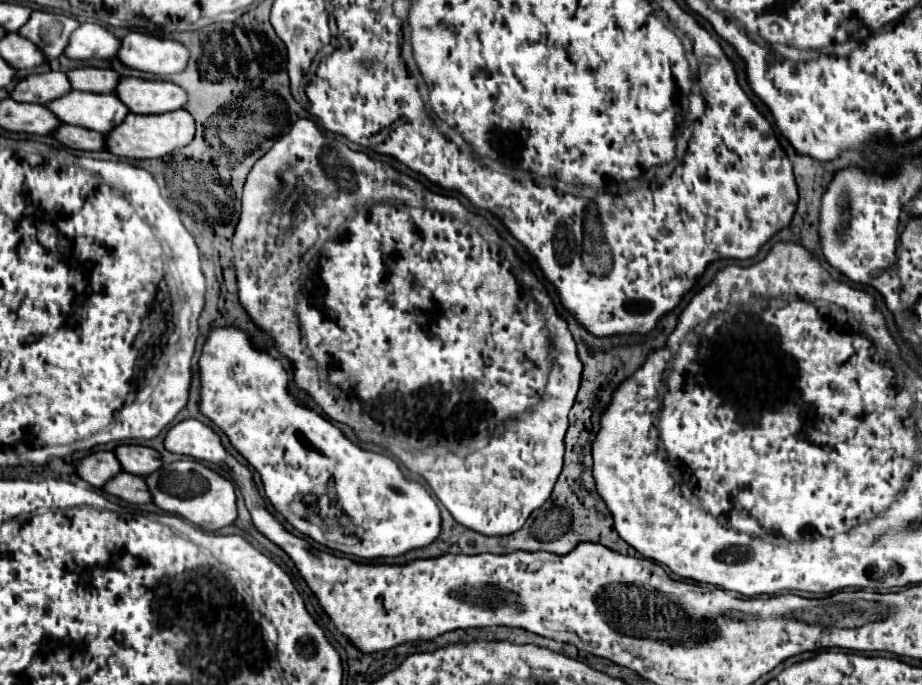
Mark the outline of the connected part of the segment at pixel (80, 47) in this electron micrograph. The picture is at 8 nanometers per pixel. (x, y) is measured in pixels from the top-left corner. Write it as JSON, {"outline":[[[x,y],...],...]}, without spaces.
{"outline":[[[99,23],[79,25],[65,49],[65,55],[71,59],[111,59],[117,55],[121,39],[117,39],[107,27]]]}

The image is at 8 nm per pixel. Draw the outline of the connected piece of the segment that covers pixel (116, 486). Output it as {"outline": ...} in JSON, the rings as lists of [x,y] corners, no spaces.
{"outline":[[[121,471],[117,477],[113,477],[107,485],[105,491],[127,501],[127,503],[153,503],[153,495],[149,495],[149,487],[145,487],[145,479],[139,475],[129,475]]]}

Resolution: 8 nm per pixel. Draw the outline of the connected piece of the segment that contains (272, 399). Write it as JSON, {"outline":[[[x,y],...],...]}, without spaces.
{"outline":[[[235,327],[213,329],[203,347],[199,369],[201,411],[227,433],[231,445],[261,473],[267,499],[297,531],[359,559],[397,557],[409,549],[429,545],[439,535],[439,507],[425,487],[407,481],[391,457],[359,449],[325,417],[297,403],[287,393],[287,373],[281,363],[267,353],[255,351],[243,331]]]}

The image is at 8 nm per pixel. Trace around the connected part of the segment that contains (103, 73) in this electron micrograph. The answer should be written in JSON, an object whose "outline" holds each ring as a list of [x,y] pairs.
{"outline":[[[77,67],[67,71],[73,89],[93,91],[93,93],[113,93],[119,83],[119,73],[113,69],[97,69],[97,67]]]}

